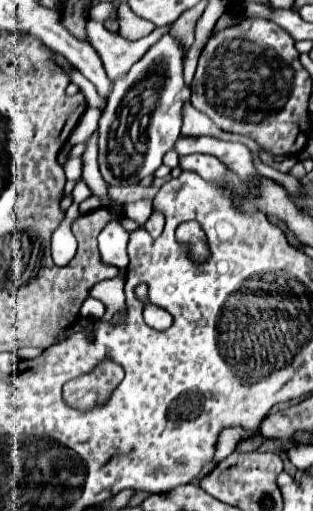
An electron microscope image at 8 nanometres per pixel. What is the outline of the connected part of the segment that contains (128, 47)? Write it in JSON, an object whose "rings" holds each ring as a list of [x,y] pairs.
{"rings":[[[89,17],[86,20],[86,28],[88,42],[93,44],[99,58],[103,60],[105,74],[115,82],[117,78],[125,76],[129,72],[131,64],[135,62],[135,58],[145,54],[147,48],[151,48],[159,36],[169,32],[171,26],[155,28],[149,36],[145,36],[137,42],[127,42],[125,38],[121,38],[121,34],[107,32],[101,22],[95,22]]]}

